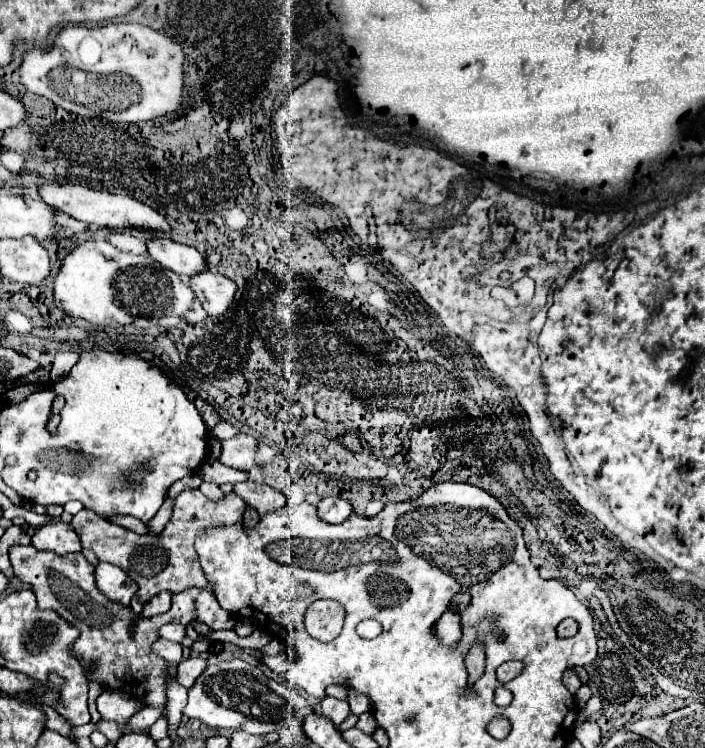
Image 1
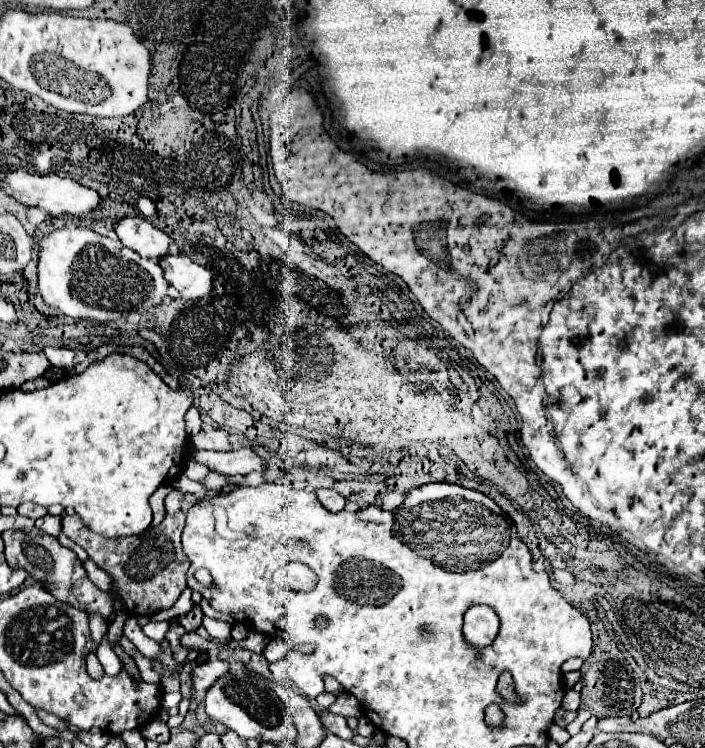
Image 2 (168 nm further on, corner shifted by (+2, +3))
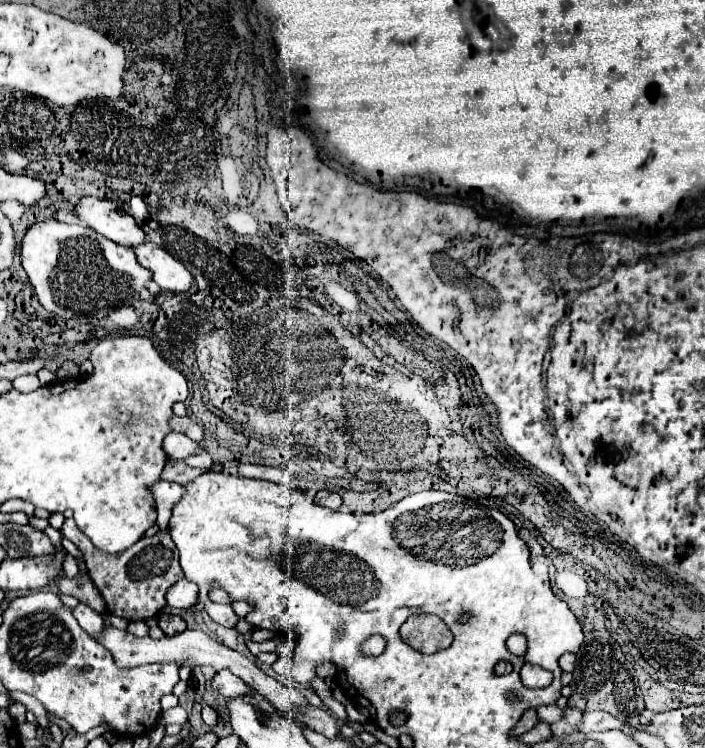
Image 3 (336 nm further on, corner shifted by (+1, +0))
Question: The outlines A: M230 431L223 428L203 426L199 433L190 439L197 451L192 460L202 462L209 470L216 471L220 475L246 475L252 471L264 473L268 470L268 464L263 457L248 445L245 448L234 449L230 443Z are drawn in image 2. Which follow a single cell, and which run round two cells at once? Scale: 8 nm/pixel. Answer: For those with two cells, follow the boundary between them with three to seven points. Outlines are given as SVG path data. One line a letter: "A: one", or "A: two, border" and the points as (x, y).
A: two, border (231, 449), (214, 450), (197, 450)

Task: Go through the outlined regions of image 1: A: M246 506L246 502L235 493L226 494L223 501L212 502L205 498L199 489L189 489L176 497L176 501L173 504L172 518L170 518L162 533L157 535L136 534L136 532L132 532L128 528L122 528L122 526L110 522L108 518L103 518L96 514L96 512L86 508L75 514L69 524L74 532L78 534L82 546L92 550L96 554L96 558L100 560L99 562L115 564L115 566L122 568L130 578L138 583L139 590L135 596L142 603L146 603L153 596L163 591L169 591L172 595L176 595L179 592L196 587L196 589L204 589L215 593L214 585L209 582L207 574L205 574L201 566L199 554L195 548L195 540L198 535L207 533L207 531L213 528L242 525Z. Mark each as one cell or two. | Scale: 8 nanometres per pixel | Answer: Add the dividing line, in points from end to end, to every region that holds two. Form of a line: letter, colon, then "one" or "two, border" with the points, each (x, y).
A: one

